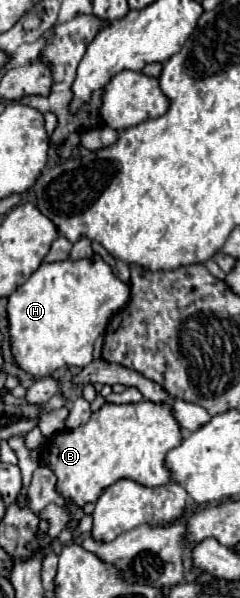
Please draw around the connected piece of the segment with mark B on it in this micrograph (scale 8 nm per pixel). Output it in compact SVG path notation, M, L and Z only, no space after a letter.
M150 401L130 403L130 405L114 405L106 403L100 411L92 413L86 425L76 429L66 429L56 433L44 443L44 451L40 451L40 461L54 471L56 475L56 491L62 495L66 503L74 503L76 507L84 507L88 503L96 503L104 489L114 485L120 479L132 479L144 487L160 487L170 481L170 471L164 467L164 457L170 449L180 445L180 425L176 423L172 409L168 405L156 405Z

